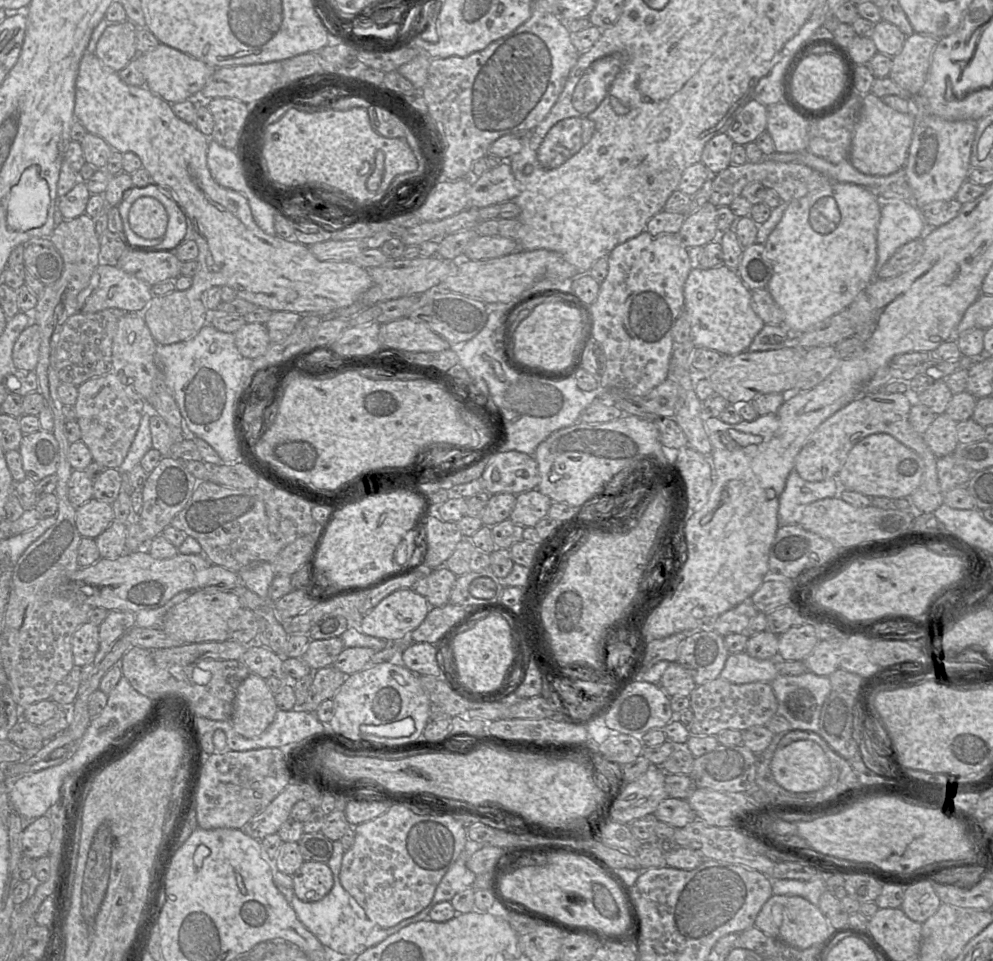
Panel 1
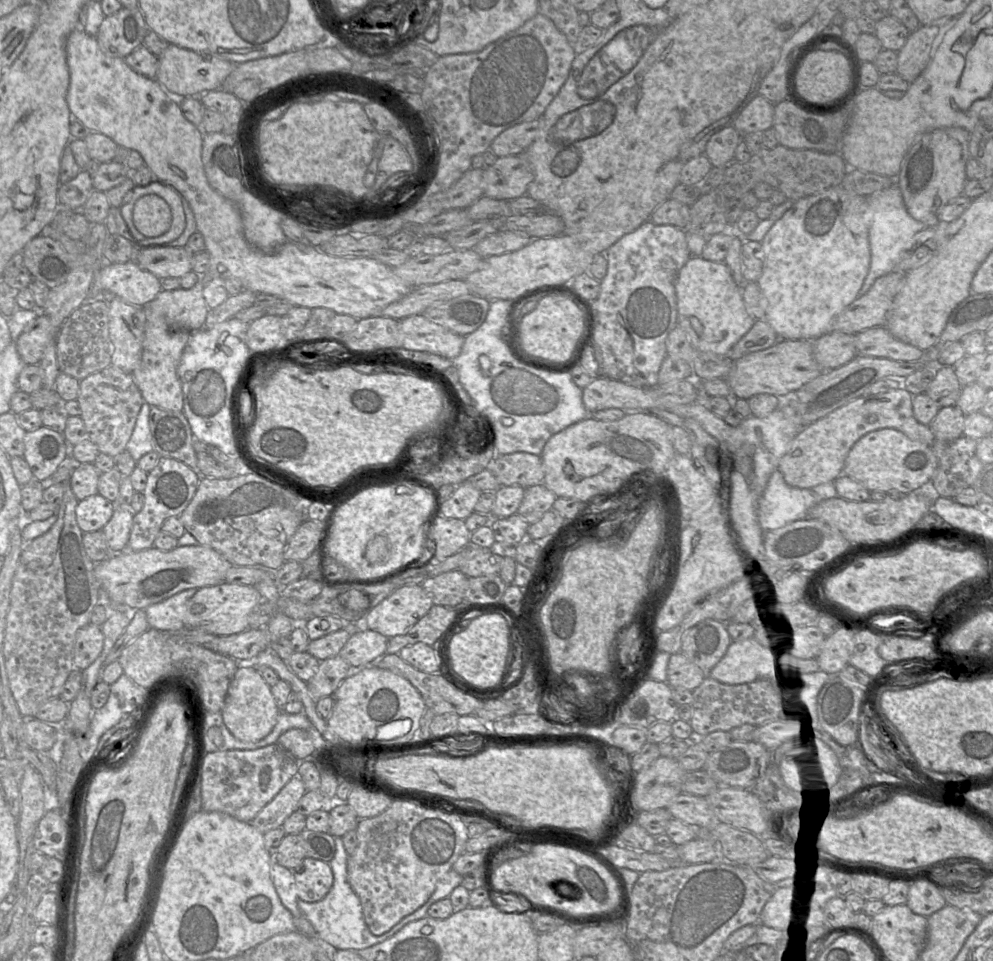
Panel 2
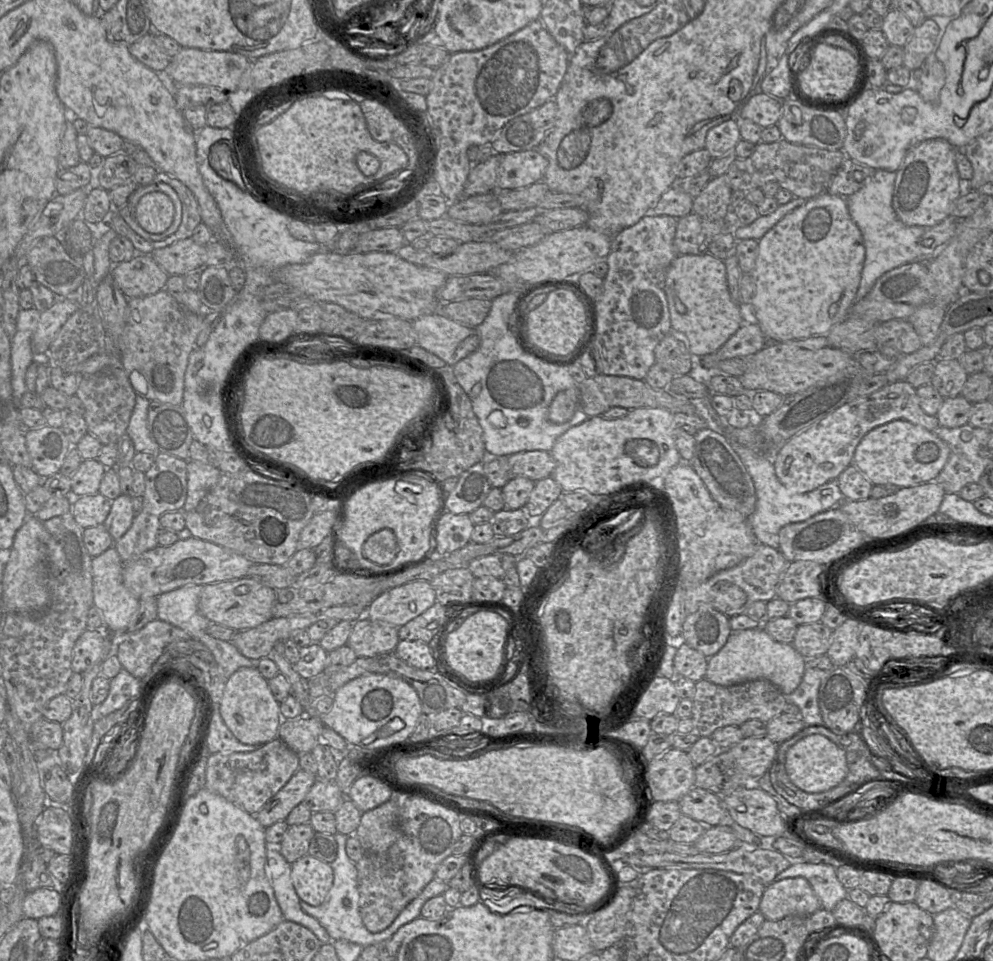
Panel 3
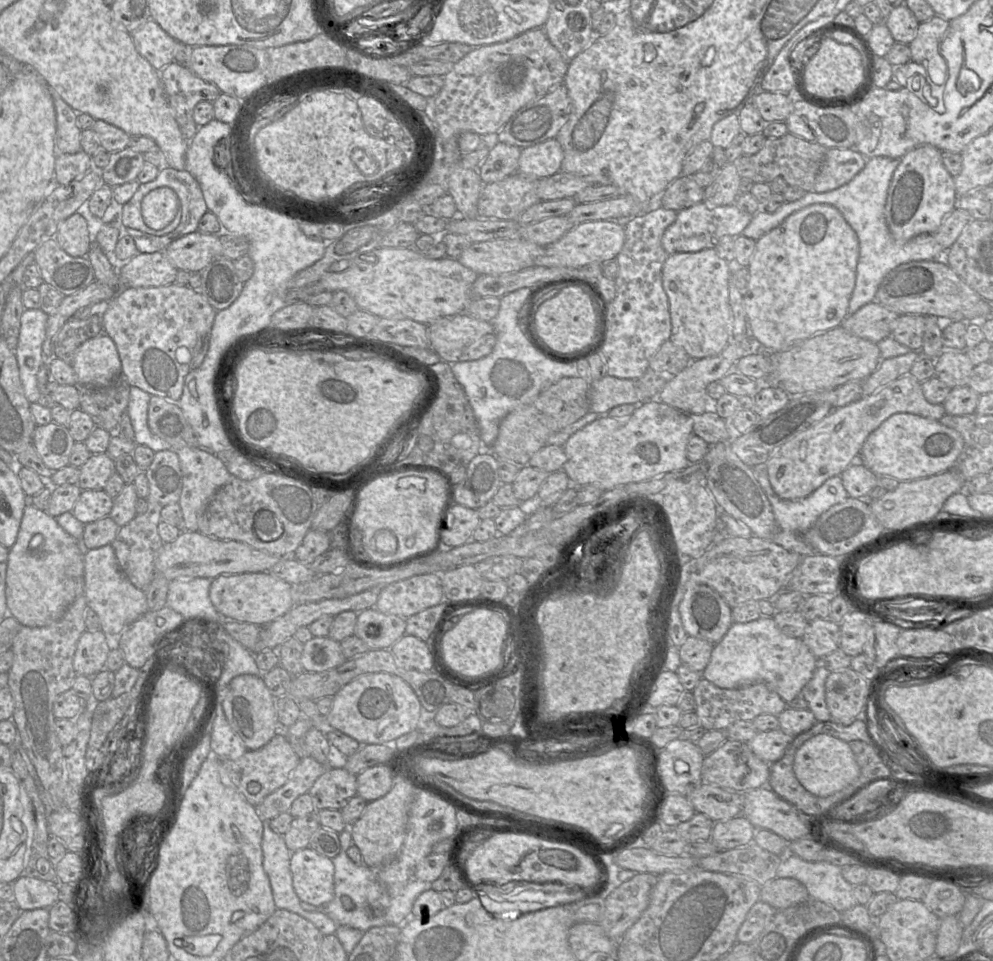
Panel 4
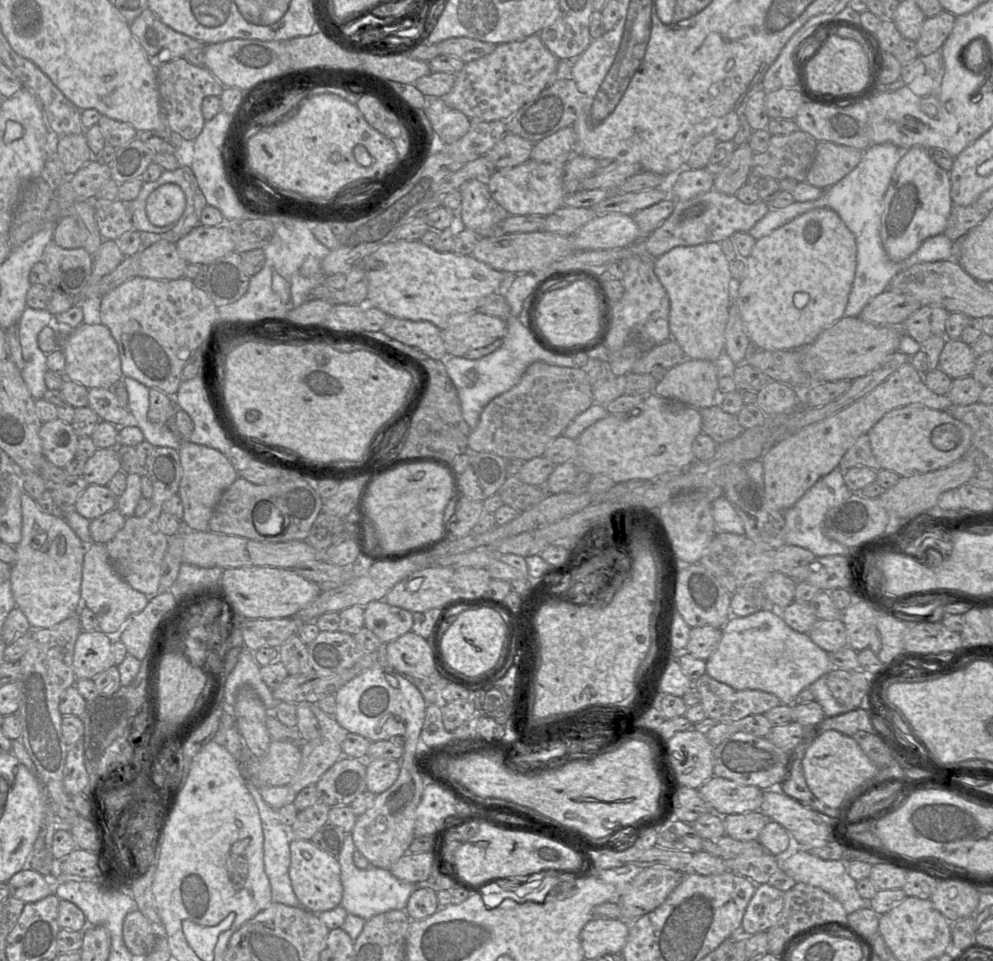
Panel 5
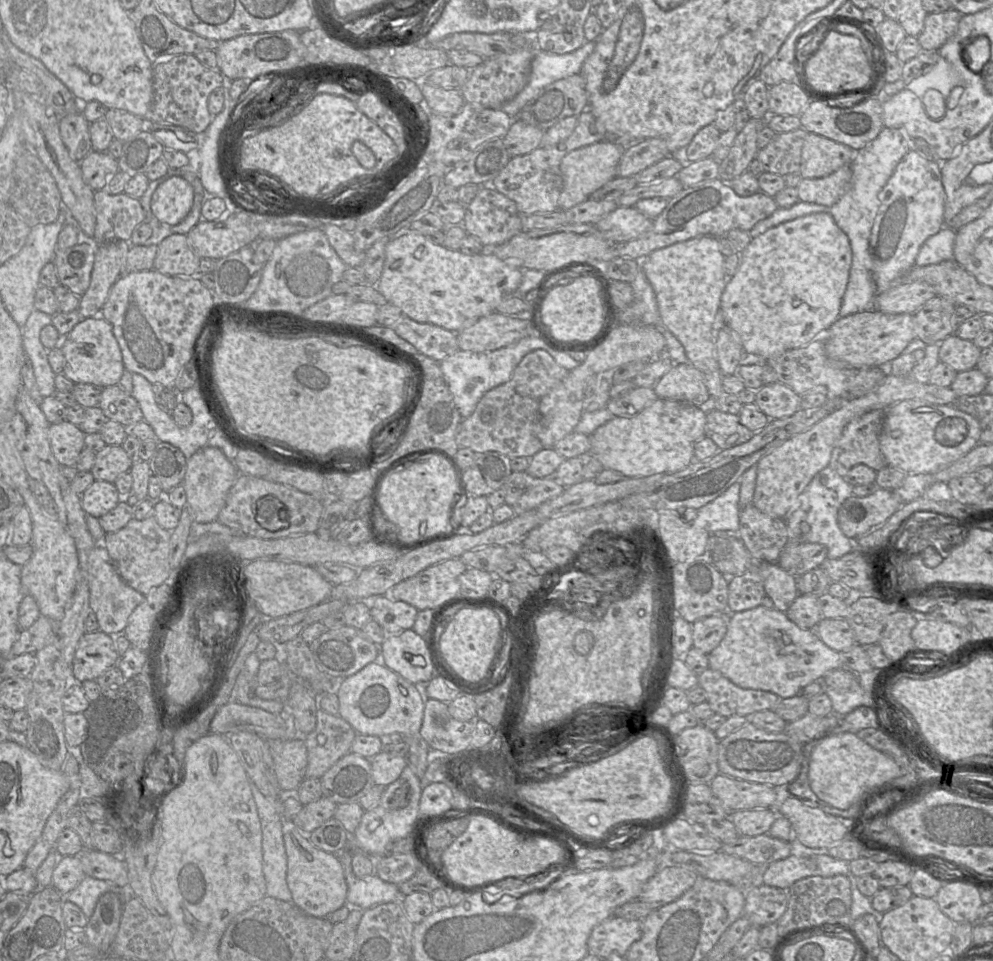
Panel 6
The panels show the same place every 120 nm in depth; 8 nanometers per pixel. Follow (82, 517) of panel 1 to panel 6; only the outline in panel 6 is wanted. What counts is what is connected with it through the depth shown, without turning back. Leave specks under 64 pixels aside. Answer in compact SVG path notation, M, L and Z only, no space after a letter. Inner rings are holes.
M96 480L81 495L81 503L86 514L101 518L122 501L114 483Z

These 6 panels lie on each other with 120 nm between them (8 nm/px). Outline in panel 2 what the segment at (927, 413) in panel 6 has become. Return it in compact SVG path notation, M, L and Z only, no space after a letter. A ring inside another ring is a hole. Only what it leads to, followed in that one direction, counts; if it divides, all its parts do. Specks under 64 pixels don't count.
M882 428L862 436L846 457L843 474L871 491L897 490L902 494L926 491L935 474L937 458L931 446L911 440L893 428Z

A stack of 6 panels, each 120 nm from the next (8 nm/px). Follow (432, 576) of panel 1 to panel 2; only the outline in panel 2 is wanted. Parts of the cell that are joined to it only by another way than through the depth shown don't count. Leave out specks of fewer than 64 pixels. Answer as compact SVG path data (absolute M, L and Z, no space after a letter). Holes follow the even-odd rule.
M453 570L427 579L421 585L430 594L433 604L457 607L465 603L468 577L459 570Z

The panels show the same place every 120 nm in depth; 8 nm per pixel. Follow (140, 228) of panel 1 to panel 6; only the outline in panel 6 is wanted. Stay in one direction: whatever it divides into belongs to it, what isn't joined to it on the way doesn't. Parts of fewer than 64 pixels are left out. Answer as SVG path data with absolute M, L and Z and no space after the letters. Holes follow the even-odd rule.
M173 176L168 180L166 180L165 182L163 182L162 184L160 184L151 197L152 216L155 218L150 220L149 222L149 224L153 229L153 235L147 241L147 243L159 244L159 242L161 242L163 239L173 234L172 226L179 224L181 221L183 221L186 218L186 216L189 214L192 208L193 200L194 200L193 186L181 176Z

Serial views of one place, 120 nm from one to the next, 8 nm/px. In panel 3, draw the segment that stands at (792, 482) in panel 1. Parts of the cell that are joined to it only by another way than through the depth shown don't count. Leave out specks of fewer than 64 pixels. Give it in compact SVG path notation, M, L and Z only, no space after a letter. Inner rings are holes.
M729 440L752 477L756 490L757 503L754 513L746 518L759 543L779 549L779 531L790 523L803 522L823 511L829 510L843 500L843 494L837 479L831 480L806 493L795 493L788 490L777 478L772 458L761 451L752 450Z

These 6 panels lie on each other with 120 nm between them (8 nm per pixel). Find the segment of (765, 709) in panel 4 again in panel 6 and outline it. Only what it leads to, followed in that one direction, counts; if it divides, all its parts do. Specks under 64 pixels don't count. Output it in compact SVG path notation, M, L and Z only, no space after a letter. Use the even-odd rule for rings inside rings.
M709 667L698 675L698 685L705 690L706 701L714 713L726 718L773 710L781 700L778 695L769 691L741 688Z

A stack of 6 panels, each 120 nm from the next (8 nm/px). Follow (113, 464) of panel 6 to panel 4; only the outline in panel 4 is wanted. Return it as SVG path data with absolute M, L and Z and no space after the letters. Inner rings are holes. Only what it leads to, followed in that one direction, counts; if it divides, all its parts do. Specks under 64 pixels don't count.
M106 452L91 454L86 463L80 467L77 485L82 490L104 490L114 472L116 472L115 460Z

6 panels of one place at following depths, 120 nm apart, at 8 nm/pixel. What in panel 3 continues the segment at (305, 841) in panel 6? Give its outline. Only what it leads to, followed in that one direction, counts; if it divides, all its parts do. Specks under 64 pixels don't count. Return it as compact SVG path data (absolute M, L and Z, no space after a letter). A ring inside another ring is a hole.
M307 854L291 864L291 880L300 900L318 906L333 885L334 873L329 863Z

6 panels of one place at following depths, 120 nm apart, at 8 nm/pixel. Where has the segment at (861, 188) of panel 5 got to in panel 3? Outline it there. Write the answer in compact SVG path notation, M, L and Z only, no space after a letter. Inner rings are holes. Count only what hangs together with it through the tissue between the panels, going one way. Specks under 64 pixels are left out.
M878 169L867 184L846 198L849 214L861 231L865 260L854 303L860 301L884 273L917 261L917 244L927 228L902 223L892 206L896 172ZM793 198L790 202L780 205L776 211L767 216L759 216L748 226L735 226L733 234L737 241L754 239L759 241L771 228L773 228L785 215L805 204L803 198Z

